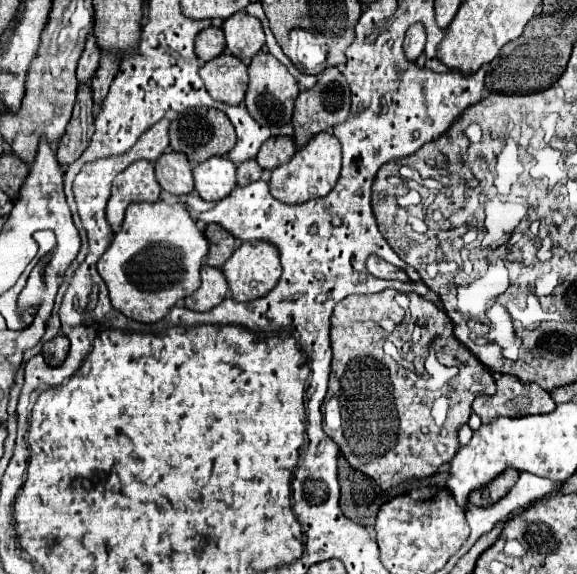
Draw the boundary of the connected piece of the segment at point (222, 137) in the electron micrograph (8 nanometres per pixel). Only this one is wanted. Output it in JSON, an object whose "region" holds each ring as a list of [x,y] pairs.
{"region":[[[192,107],[192,109],[186,109],[184,113],[180,113],[170,125],[170,147],[172,147],[172,151],[184,153],[190,163],[200,163],[200,161],[206,161],[210,157],[226,155],[232,151],[234,145],[236,145],[234,125],[226,117],[226,113],[222,113],[218,109]]]}

